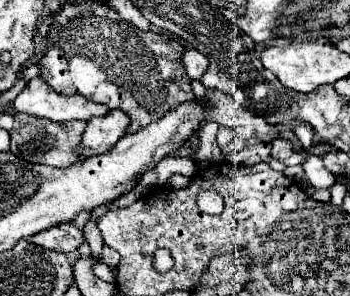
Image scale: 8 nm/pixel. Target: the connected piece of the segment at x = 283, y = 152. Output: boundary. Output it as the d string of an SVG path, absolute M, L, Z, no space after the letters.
M282 137L272 139L272 153L270 155L274 159L278 159L280 163L284 163L284 165L298 165L302 161L302 155L296 153L292 149L292 145L286 139L282 139Z

